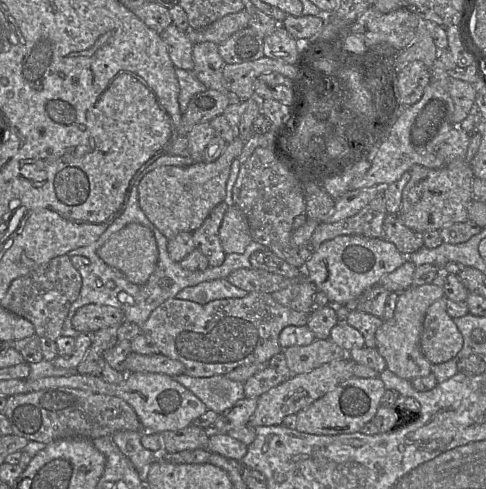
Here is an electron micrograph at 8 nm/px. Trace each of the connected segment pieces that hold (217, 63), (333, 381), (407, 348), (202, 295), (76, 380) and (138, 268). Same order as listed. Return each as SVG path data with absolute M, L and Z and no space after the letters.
M214 42L194 44L193 60L195 76L207 87L230 94L228 84L223 77L225 61L221 57L219 46Z
M348 356L325 363L310 372L292 375L289 379L271 388L258 398L257 408L252 415L251 427L280 425L286 416L306 409L341 382L351 378L356 362Z
M433 283L422 286L411 286L399 293L394 315L385 320L376 331L376 349L384 358L387 368L395 375L412 380L427 376L432 372L432 364L425 358L420 349L420 336L428 308L444 295L443 287Z
M216 279L186 287L175 297L199 304L206 304L218 299L243 298L247 294L247 291L232 285L227 279Z
M134 372L126 373L122 383L114 384L104 381L95 375L74 374L71 376L43 377L25 379L29 383L30 392L46 388L69 387L117 396L130 404L142 424L143 432L161 433L183 429L191 424L207 410L207 406L189 389L175 380L174 377L162 373Z
M130 223L111 235L97 253L107 265L137 285L147 282L158 261L154 234L139 223Z

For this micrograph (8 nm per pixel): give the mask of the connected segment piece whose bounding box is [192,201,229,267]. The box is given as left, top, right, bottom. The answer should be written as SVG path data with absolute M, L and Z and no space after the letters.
M223 201L210 212L203 224L193 234L195 249L203 253L210 267L220 266L225 260L225 252L219 238L219 228L228 205Z

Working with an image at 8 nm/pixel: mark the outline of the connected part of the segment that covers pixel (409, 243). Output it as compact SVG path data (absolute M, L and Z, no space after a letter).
M388 213L385 217L383 239L393 243L403 255L410 255L424 247L422 233L406 227L398 214Z

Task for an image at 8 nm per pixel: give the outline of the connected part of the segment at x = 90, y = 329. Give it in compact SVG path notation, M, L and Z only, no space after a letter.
M88 304L79 308L72 318L72 325L79 333L94 333L124 322L125 315L120 309L98 304Z

